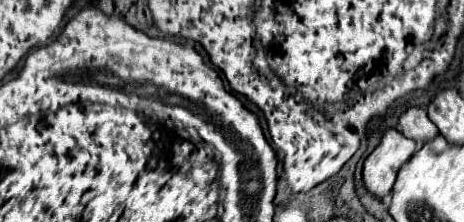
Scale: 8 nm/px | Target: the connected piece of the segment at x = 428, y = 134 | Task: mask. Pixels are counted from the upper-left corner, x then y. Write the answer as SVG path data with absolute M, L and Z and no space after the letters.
M409 108L401 118L399 118L399 128L407 138L415 140L417 146L425 144L427 140L433 140L439 132L437 126L429 120L425 108Z

